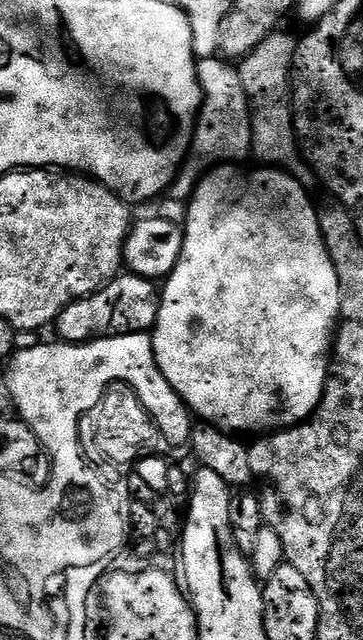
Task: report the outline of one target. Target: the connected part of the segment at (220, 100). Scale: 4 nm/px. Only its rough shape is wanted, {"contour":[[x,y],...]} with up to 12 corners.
{"contour":[[198,59],[203,102],[169,188],[181,202],[211,167],[254,145],[238,69]]}

